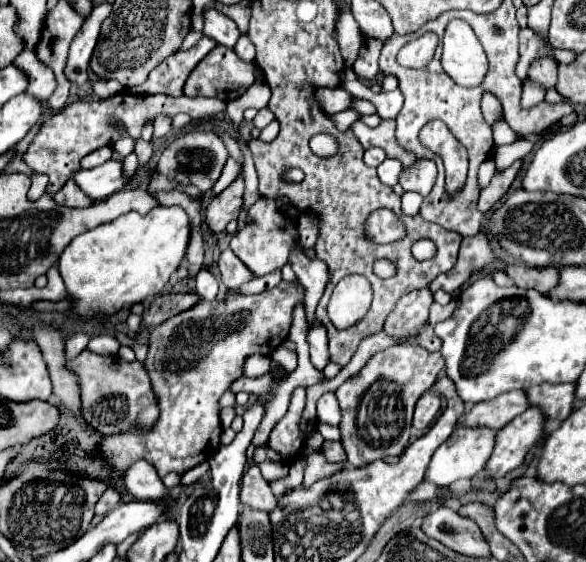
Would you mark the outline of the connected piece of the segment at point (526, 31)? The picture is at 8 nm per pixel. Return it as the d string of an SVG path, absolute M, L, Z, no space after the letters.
M523 28L519 31L519 62L516 67L516 74L524 84L525 80L528 79L528 68L537 56L545 56L551 52L551 46L543 46L541 38L531 30L531 28Z

